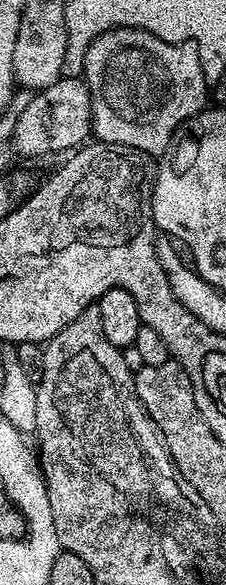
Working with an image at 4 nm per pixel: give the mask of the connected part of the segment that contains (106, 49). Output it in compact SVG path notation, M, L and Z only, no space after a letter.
M118 26L99 35L85 53L83 81L91 96L92 133L102 142L135 148L150 156L164 154L177 131L207 106L207 83L197 43L181 40L174 44L146 30Z

